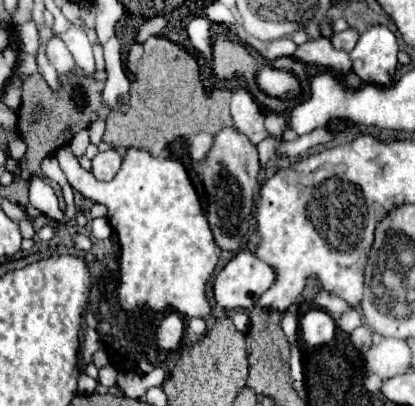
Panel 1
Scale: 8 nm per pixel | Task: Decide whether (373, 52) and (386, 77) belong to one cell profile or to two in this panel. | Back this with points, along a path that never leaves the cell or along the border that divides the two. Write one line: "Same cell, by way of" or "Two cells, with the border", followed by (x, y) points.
Same cell, by way of (373, 67)

